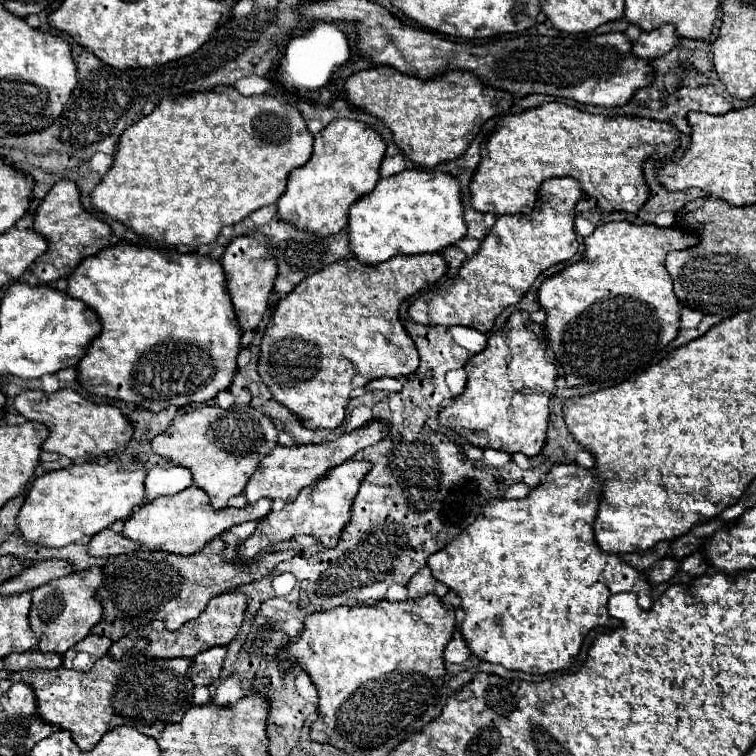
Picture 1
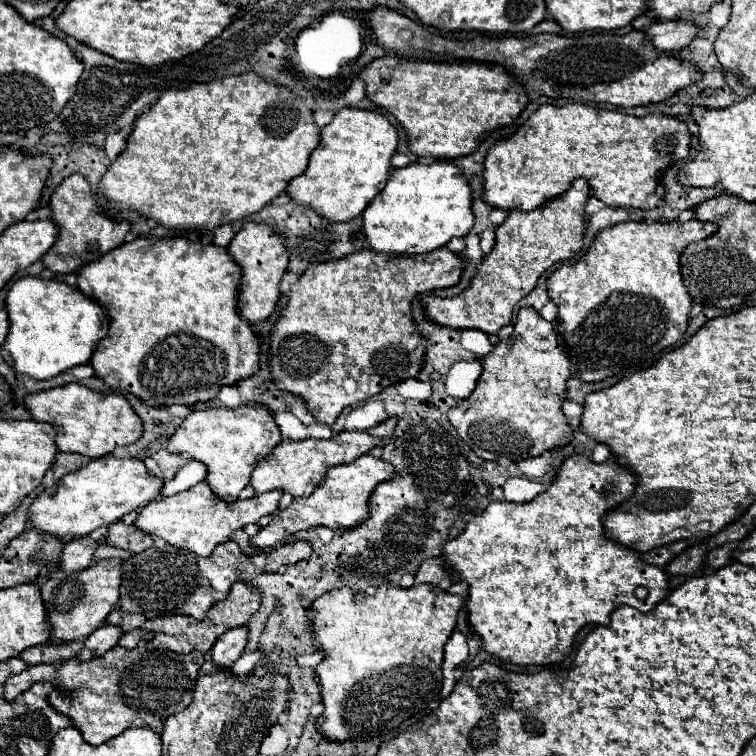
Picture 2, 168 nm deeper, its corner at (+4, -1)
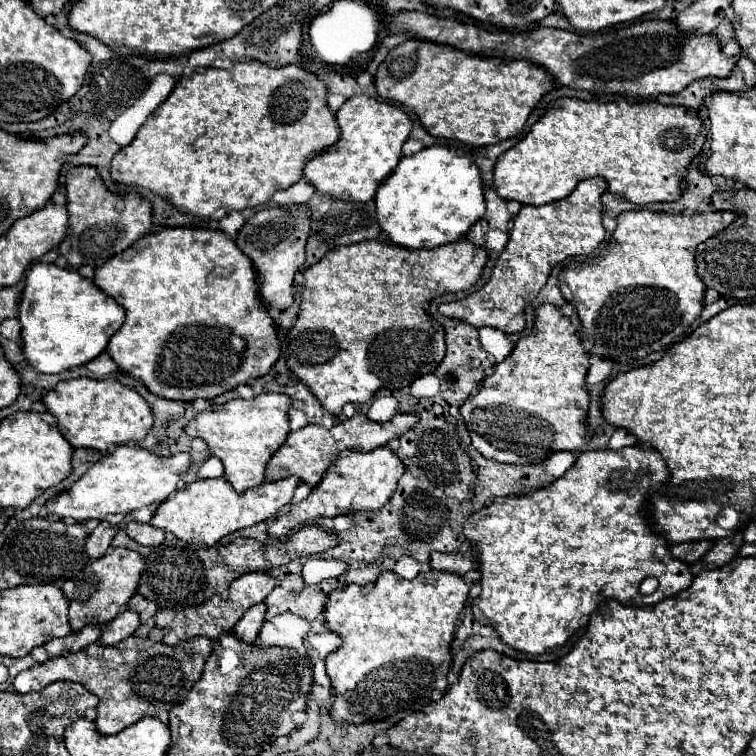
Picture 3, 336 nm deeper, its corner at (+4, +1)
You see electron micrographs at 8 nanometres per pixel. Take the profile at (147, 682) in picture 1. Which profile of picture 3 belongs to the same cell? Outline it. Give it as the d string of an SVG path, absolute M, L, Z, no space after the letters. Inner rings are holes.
M130 636L116 646L100 646L98 642L86 646L84 650L50 658L44 664L36 664L14 678L16 692L38 692L56 680L74 680L100 698L96 728L100 734L118 734L130 724L144 716L158 716L168 722L168 712L186 698L192 686L200 680L202 668L212 654L214 640L196 636L182 644L166 646L162 640Z

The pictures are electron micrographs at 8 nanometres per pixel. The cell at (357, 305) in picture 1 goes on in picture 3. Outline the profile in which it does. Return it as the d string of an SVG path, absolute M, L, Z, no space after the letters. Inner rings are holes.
M384 240L358 242L358 244L350 244L350 246L340 246L338 250L330 250L330 254L324 254L314 266L304 270L306 284L302 286L300 314L298 314L298 320L296 320L294 328L288 332L288 366L290 366L290 370L304 384L310 386L310 390L320 400L320 404L326 410L330 410L334 416L338 416L342 412L342 406L346 402L368 402L368 400L372 400L374 394L380 388L406 388L406 386L410 386L416 378L434 372L436 366L442 362L442 358L446 354L444 328L436 320L432 320L430 314L428 314L428 306L430 306L432 298L438 298L438 296L448 294L448 292L460 292L460 290L472 288L480 280L480 274L482 274L486 262L488 262L488 250L484 246L470 244L468 240L458 240L458 242L450 244L450 246L440 246L440 248L432 248L432 250L426 250L426 248L424 250L400 248L400 246L396 246L392 242L384 242Z

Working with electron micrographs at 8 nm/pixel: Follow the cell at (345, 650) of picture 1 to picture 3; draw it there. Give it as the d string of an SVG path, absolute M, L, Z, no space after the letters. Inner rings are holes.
M440 570L422 572L414 580L404 580L394 572L382 572L374 582L372 590L350 584L346 588L330 592L324 606L326 622L342 638L342 646L326 658L326 668L334 690L330 716L336 722L364 724L386 720L392 714L404 716L404 710L418 710L426 702L438 700L448 688L446 674L452 664L450 646L468 592L470 584L464 582L462 576Z

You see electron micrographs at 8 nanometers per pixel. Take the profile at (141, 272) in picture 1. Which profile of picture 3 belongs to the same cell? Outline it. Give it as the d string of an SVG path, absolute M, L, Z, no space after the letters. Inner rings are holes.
M182 226L148 234L96 270L94 284L108 296L114 296L126 310L126 322L110 338L106 352L120 370L142 380L160 398L182 402L196 398L212 400L268 374L280 358L276 324L270 316L270 306L258 296L252 260L222 230Z

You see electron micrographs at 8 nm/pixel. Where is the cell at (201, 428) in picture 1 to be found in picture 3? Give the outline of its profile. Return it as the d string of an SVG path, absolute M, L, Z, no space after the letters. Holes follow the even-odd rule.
M262 392L252 400L230 400L224 406L212 406L198 412L186 426L186 434L192 438L204 438L210 452L224 464L224 478L230 480L236 492L260 486L266 478L266 464L274 452L286 442L290 432L288 410L290 398L286 394Z

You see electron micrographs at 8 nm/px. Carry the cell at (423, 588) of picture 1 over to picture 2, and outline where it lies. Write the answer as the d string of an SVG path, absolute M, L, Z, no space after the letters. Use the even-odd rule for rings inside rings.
M440 558L424 560L424 564L420 564L416 578L414 578L414 584L432 584L432 586L438 586L442 590L448 590L452 582L454 582L454 578L442 570Z

